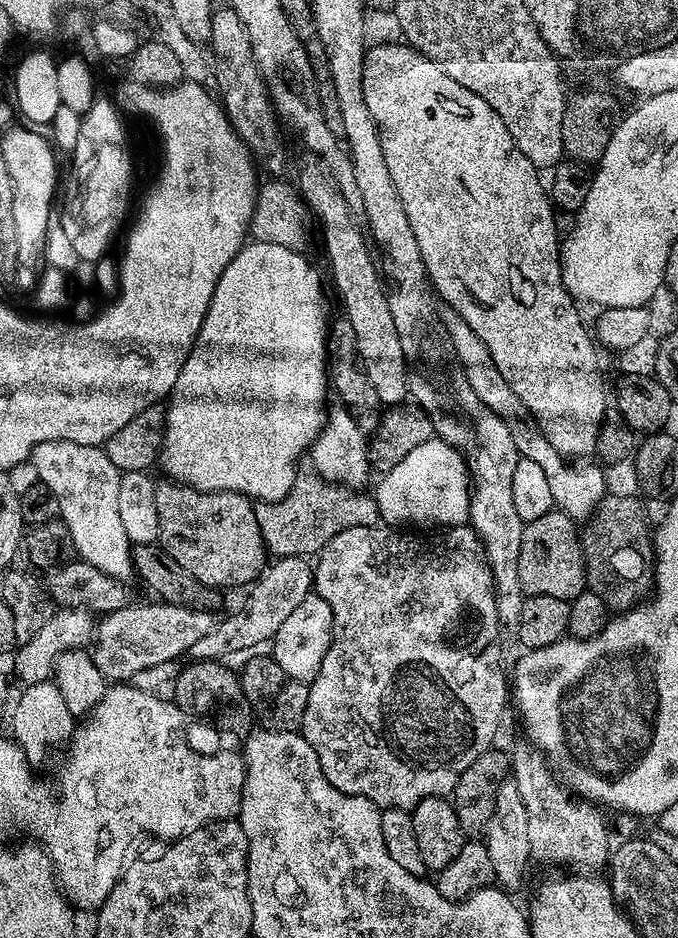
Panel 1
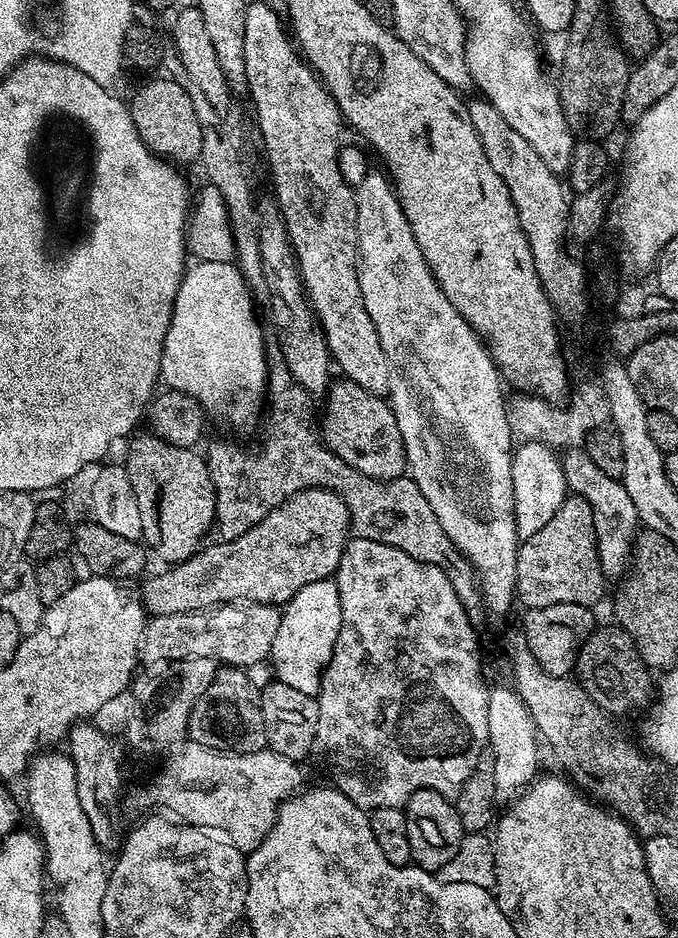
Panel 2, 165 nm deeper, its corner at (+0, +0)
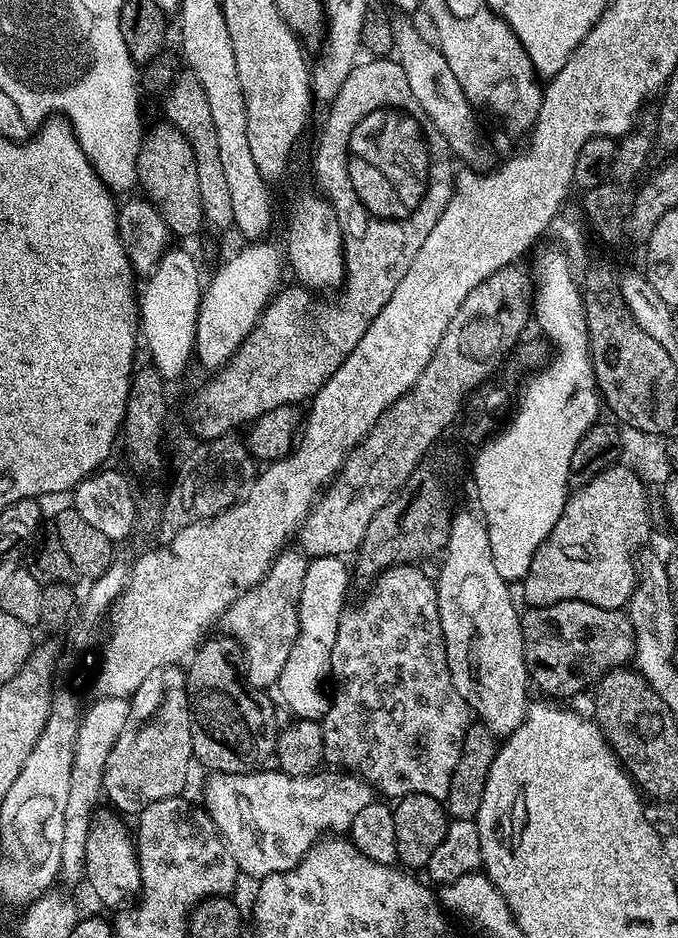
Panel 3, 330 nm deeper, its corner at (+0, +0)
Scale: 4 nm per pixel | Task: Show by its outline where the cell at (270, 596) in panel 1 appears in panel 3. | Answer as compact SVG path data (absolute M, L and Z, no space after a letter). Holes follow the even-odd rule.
M180 664L162 666L162 670L153 670L128 700L126 726L106 758L102 792L117 813L139 814L150 802L181 795L188 784L188 767L193 764L186 672Z

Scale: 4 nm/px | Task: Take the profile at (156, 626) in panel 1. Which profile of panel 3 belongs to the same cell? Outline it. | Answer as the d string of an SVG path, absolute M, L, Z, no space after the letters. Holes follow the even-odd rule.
M285 550L276 557L272 569L246 594L234 601L223 616L218 620L219 626L224 628L227 635L233 636L244 648L244 662L248 673L248 682L254 688L272 690L279 685L282 666L286 666L286 658L290 658L290 650L296 644L298 636L298 618L300 617L300 599L302 598L302 582L306 582L306 570L308 569L309 557L299 550Z

